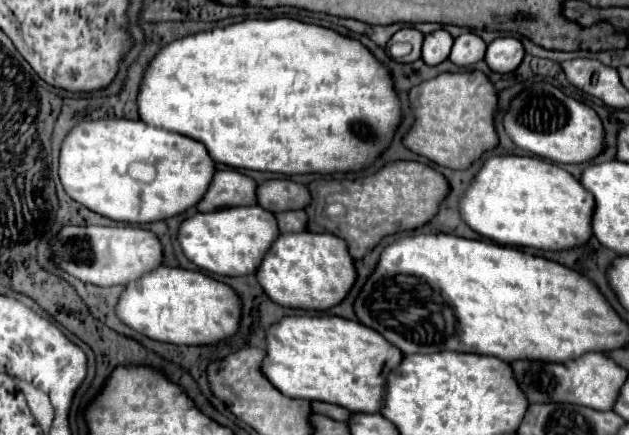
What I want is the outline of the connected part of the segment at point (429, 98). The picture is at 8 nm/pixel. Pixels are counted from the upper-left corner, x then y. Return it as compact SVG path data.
M481 71L441 73L435 79L413 87L409 101L415 113L415 125L405 137L405 145L417 155L449 169L469 169L485 151L499 145L495 131L497 89Z

